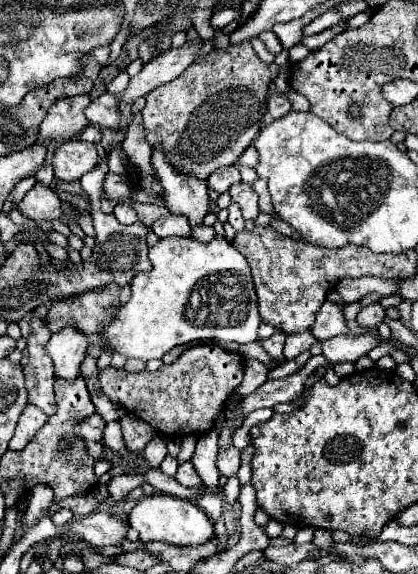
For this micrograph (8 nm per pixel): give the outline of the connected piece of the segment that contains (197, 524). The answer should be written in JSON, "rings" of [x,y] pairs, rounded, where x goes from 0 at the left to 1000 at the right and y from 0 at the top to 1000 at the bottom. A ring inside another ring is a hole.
{"rings":[[[376,859],[361,866],[337,866],[309,894],[309,915],[333,925],[342,943],[395,943],[409,949],[486,949],[510,932],[510,911],[495,897],[457,873],[428,869],[400,859]]]}

